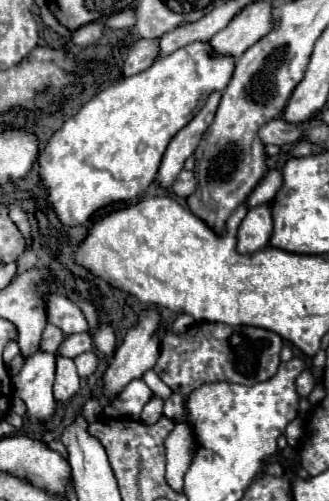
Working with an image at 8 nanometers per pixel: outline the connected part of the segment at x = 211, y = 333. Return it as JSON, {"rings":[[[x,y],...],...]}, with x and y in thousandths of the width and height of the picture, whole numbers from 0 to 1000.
{"rings":[[[596,645],[553,669],[529,669],[523,661],[511,661],[498,669],[492,693],[486,693],[486,713],[468,729],[468,741],[529,784],[547,784],[547,788],[571,788],[590,776],[614,772],[620,764],[657,764],[657,760],[778,768],[778,764],[821,756],[845,741],[851,697],[857,697],[857,673],[833,661],[815,661],[815,657],[742,653],[742,649],[736,653],[699,653],[681,645]]]}

